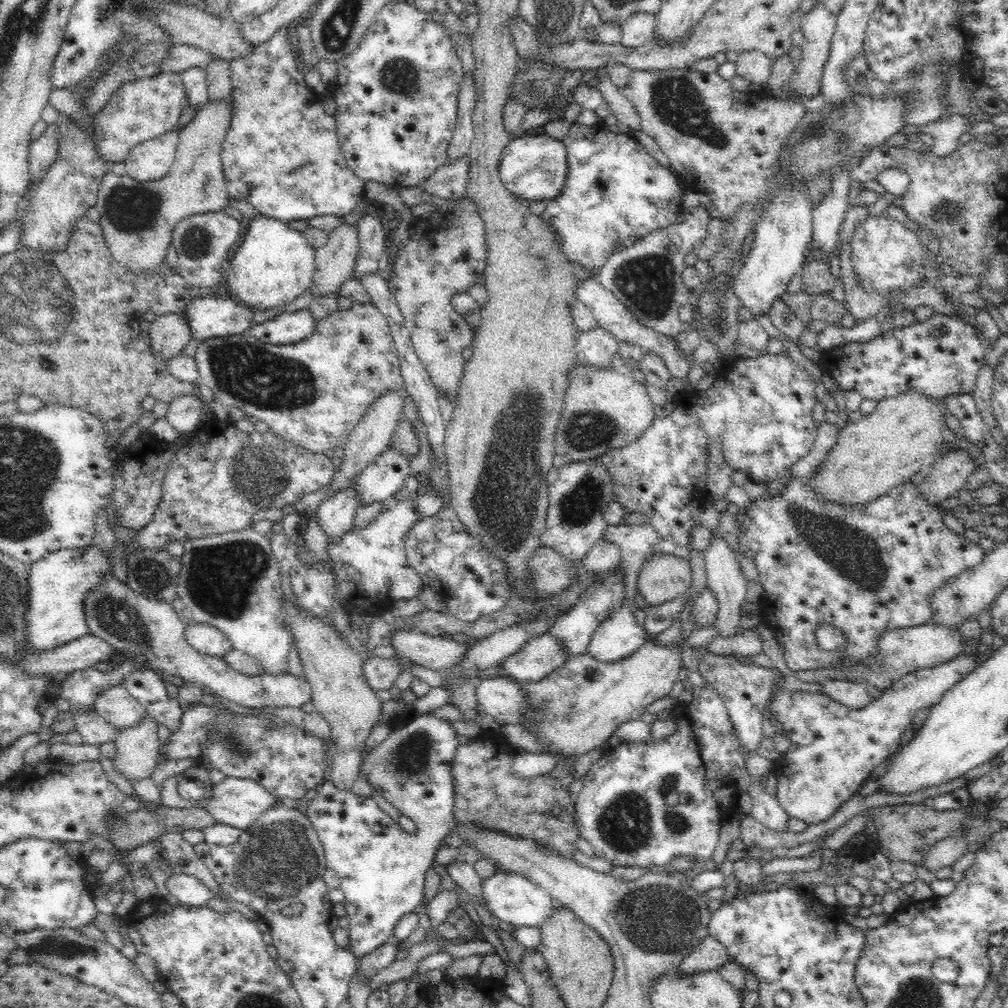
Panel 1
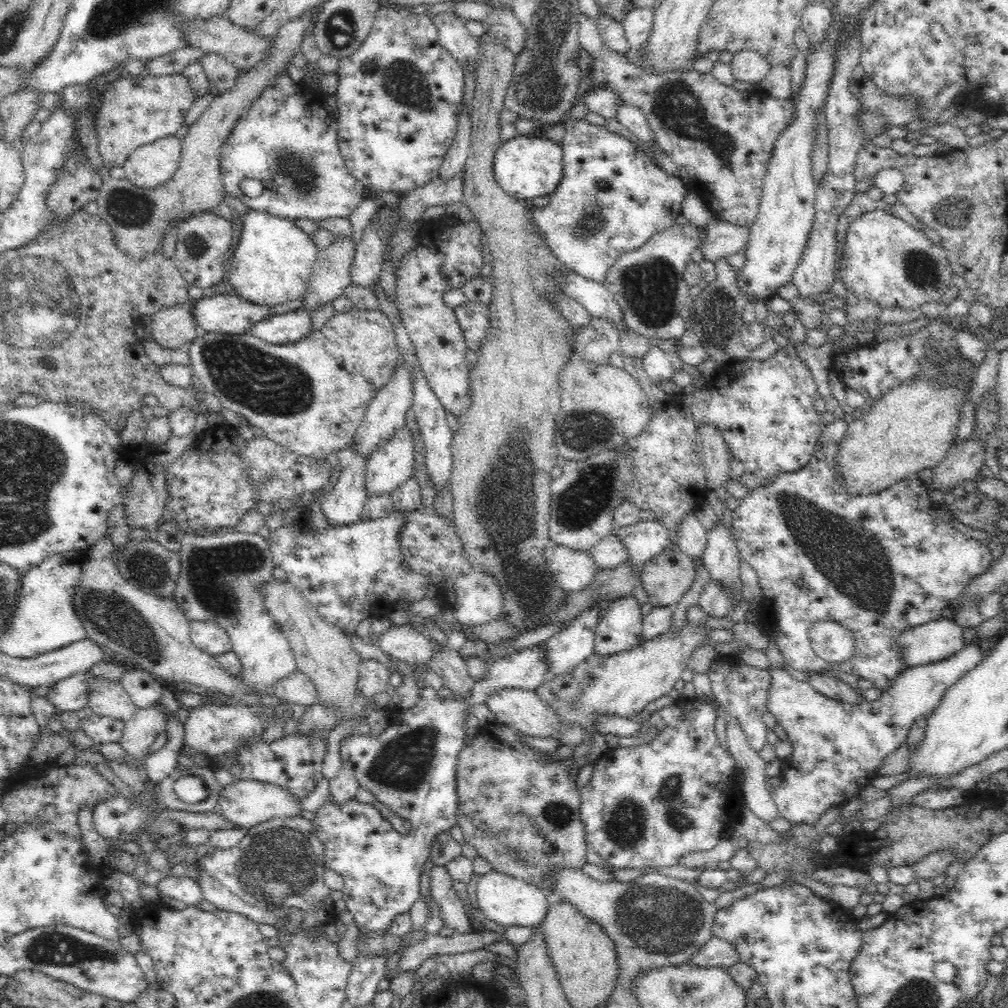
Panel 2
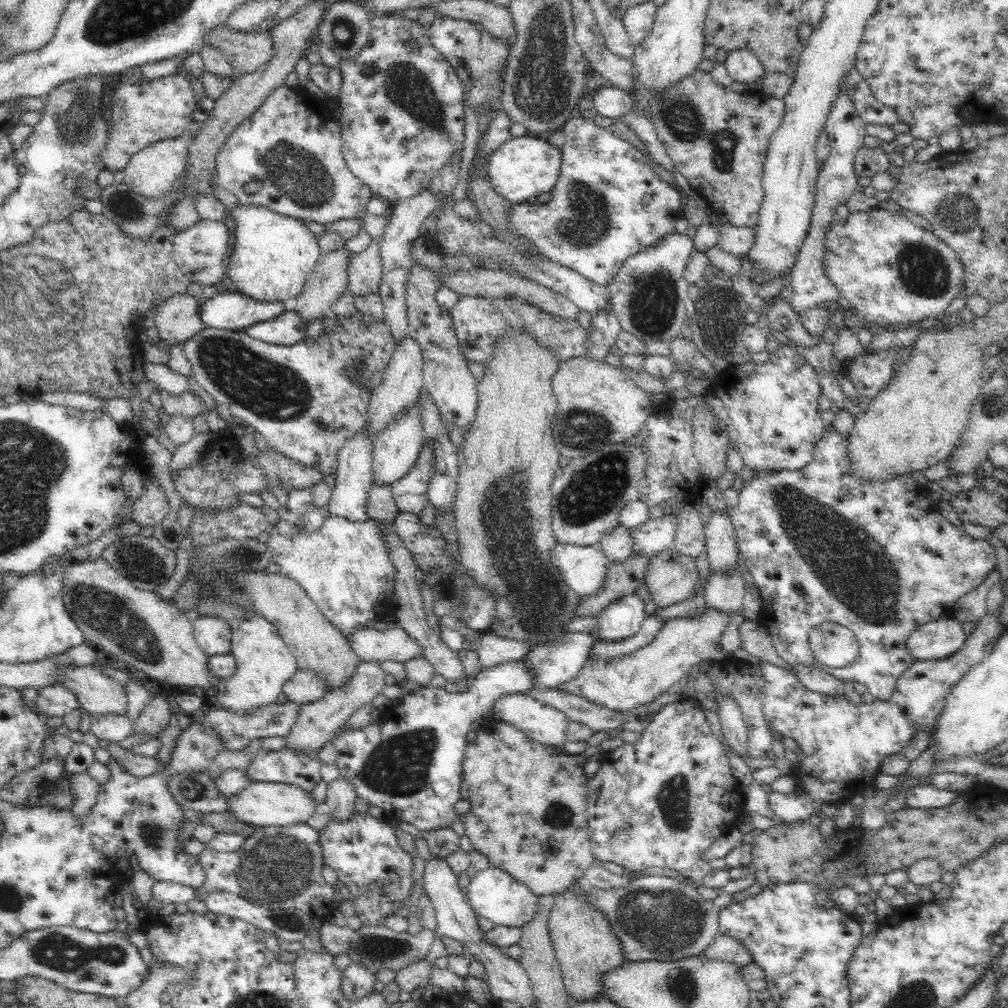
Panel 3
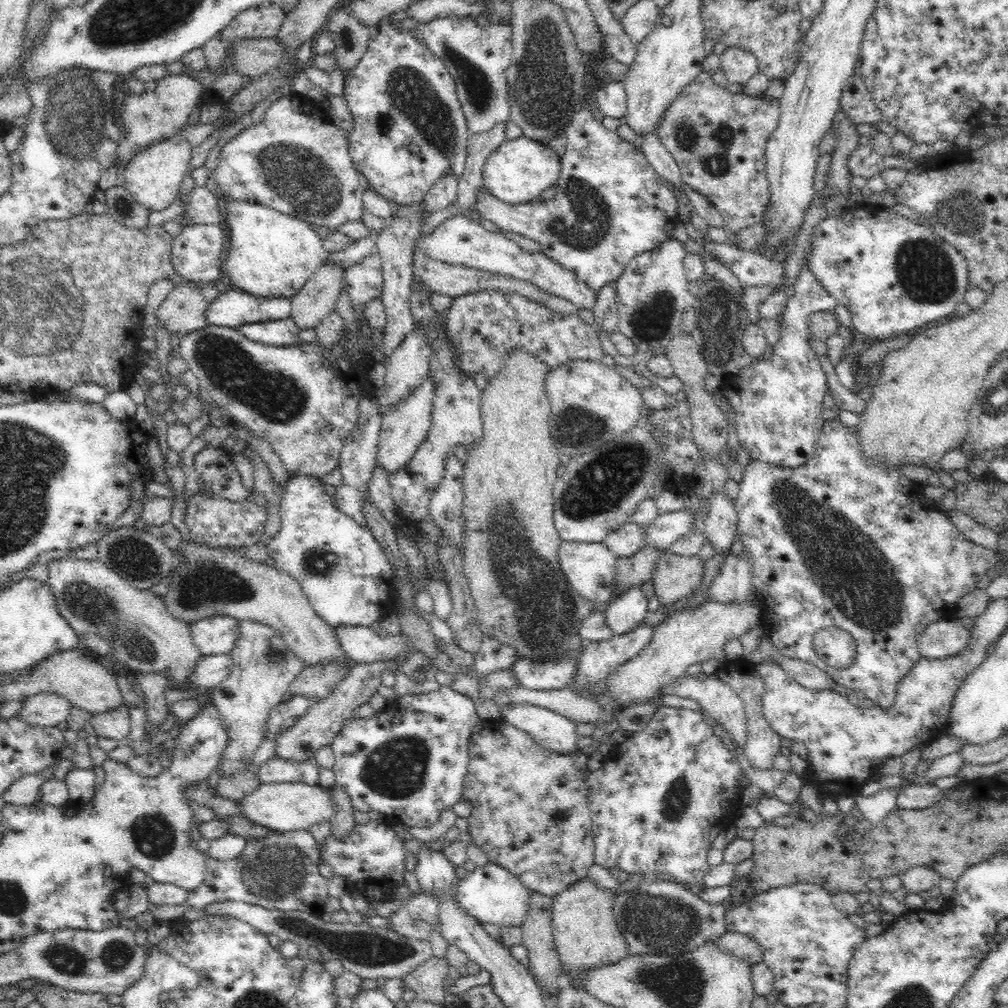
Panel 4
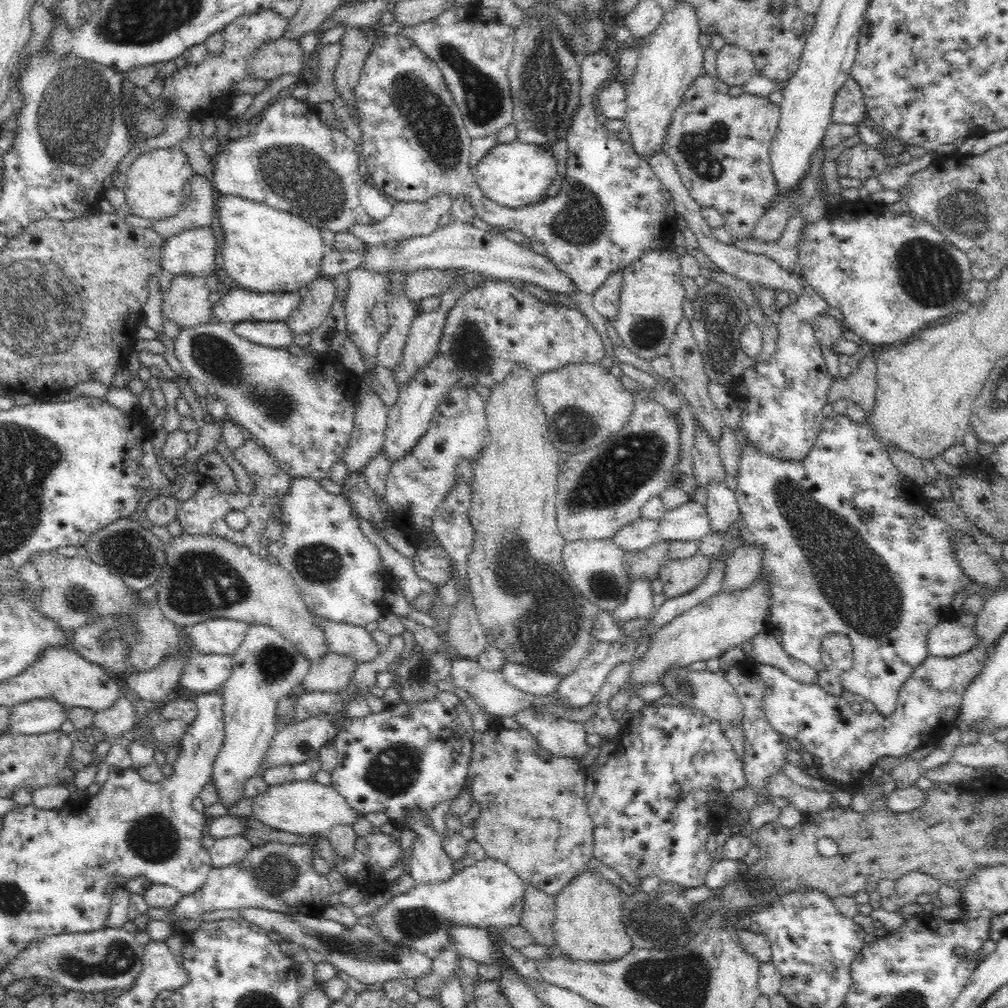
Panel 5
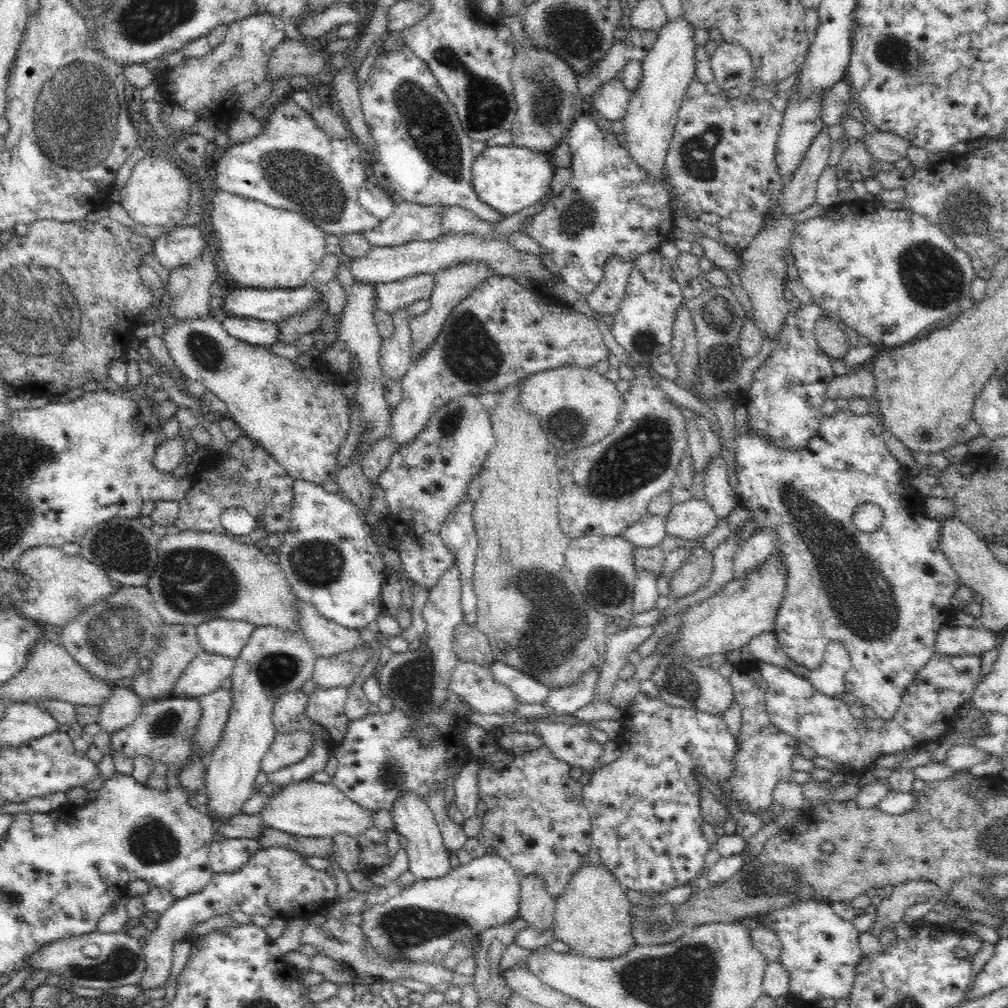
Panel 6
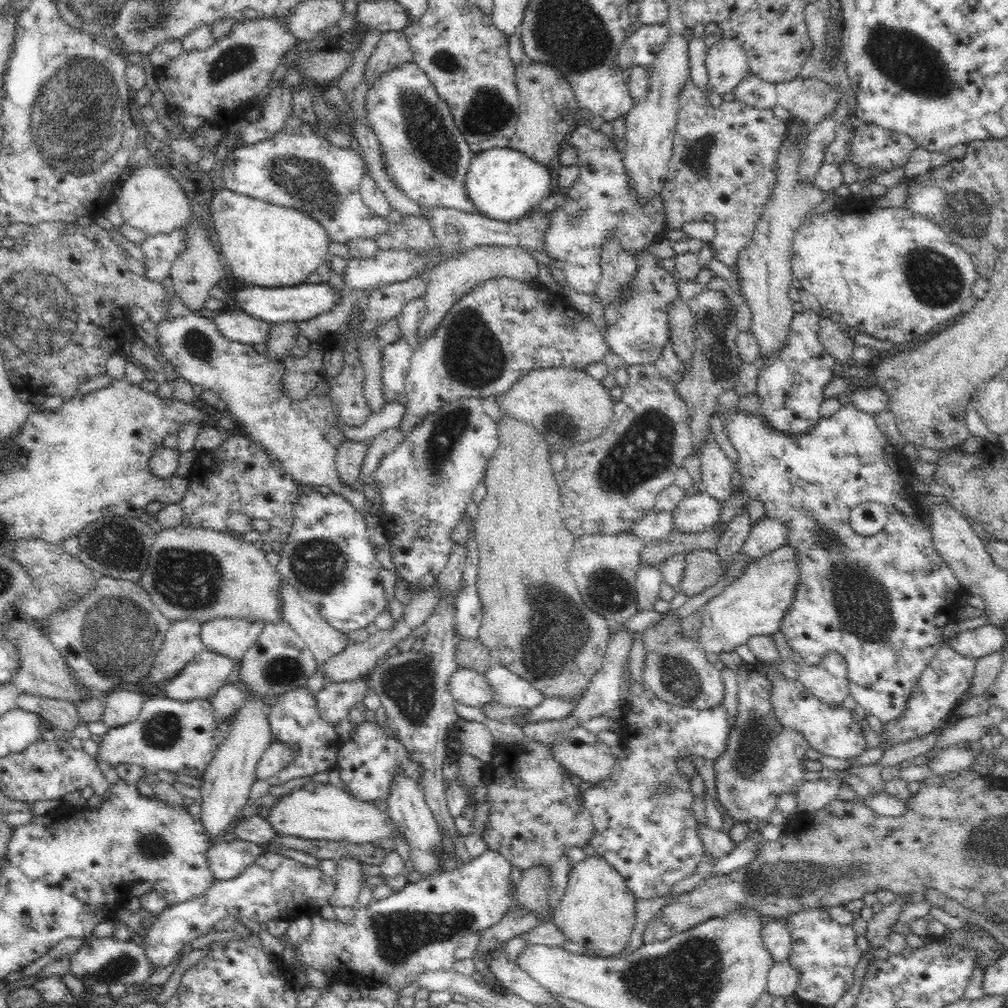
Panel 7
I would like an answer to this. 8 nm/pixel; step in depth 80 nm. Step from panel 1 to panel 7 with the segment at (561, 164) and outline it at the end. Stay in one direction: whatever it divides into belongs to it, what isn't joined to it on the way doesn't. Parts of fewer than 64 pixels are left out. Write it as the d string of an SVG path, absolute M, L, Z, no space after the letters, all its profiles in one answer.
M494 147L473 154L464 180L464 193L474 203L476 213L496 222L512 222L528 214L551 194L550 180L548 167L536 163L523 152L510 147Z

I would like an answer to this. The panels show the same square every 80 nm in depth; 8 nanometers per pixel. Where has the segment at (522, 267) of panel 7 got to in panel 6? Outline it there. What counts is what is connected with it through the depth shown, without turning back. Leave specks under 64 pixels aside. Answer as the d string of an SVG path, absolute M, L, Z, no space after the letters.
M462 262L455 263L450 267L440 269L433 274L435 277L435 284L433 285L431 296L428 298L430 309L418 318L414 318L409 322L411 328L411 347L412 354L422 354L424 350L428 350L428 346L434 344L434 340L440 334L442 326L446 323L448 316L452 310L462 301L468 297L469 294L482 284L484 280L494 275L494 271L488 268L484 263Z

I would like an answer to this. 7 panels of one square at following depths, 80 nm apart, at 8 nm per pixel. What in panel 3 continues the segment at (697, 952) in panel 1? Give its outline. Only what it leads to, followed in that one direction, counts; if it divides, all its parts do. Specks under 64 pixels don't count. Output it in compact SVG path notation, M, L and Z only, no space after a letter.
M719 933L710 946L704 951L707 958L714 960L728 960L740 966L746 966L754 963L753 952L745 947L743 942L740 942L733 936Z

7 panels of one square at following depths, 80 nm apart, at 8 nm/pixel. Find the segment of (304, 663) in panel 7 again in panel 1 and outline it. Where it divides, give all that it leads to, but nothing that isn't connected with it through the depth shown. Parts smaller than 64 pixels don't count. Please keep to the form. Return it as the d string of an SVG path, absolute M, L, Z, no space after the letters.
M252 527L244 528L244 530L236 532L224 532L222 534L212 534L210 536L203 536L202 538L184 540L182 556L179 557L181 560L181 572L179 579L176 584L176 594L174 600L171 602L175 611L178 613L180 620L186 625L192 623L210 624L221 630L231 642L231 647L234 650L244 652L248 657L256 659L256 662L260 663L260 672L256 675L279 675L280 673L286 673L288 670L288 655L291 650L290 642L291 636L288 627L284 625L284 611L282 611L282 605L280 605L280 598L283 593L280 589L280 565L278 560L272 552L270 546L270 539L268 537L259 534Z

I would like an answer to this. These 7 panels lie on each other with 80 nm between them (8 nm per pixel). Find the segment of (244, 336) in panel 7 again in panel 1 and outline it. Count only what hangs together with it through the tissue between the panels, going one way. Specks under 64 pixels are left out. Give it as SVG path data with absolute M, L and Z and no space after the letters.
M311 311L284 312L260 324L252 324L248 332L260 342L282 345L304 340L315 331L316 322Z

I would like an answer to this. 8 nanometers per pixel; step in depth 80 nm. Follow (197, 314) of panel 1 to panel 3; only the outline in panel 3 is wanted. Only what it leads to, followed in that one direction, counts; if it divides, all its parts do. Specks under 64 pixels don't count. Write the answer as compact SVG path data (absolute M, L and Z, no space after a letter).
M226 292L203 299L200 309L205 326L232 331L243 331L252 324L276 319L288 312L282 301L254 300L242 292Z

